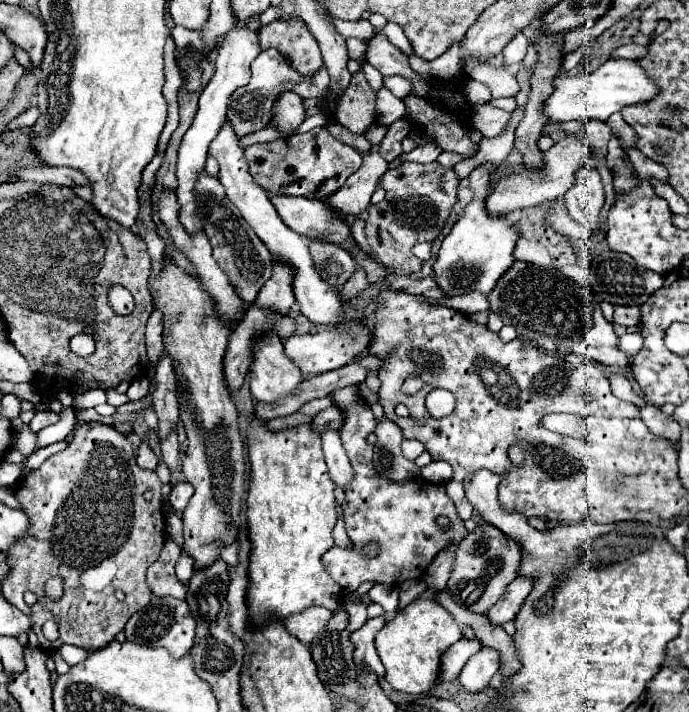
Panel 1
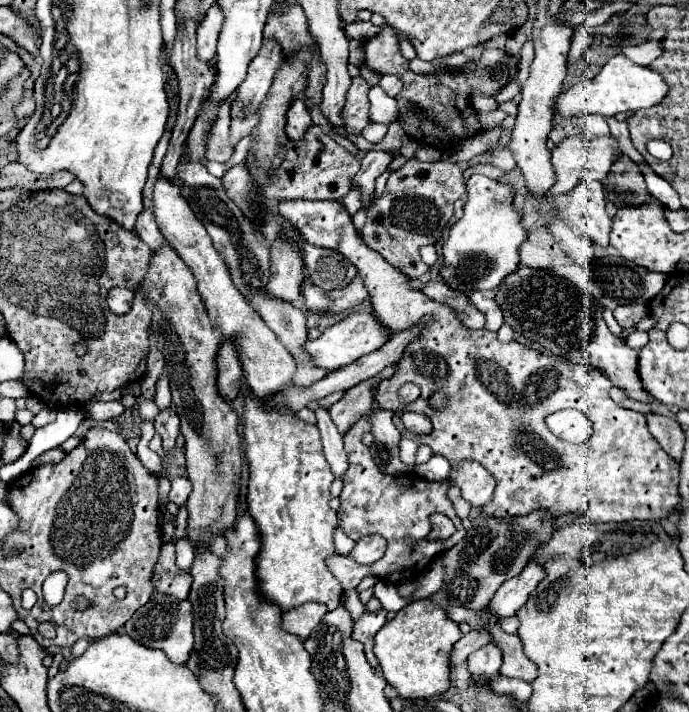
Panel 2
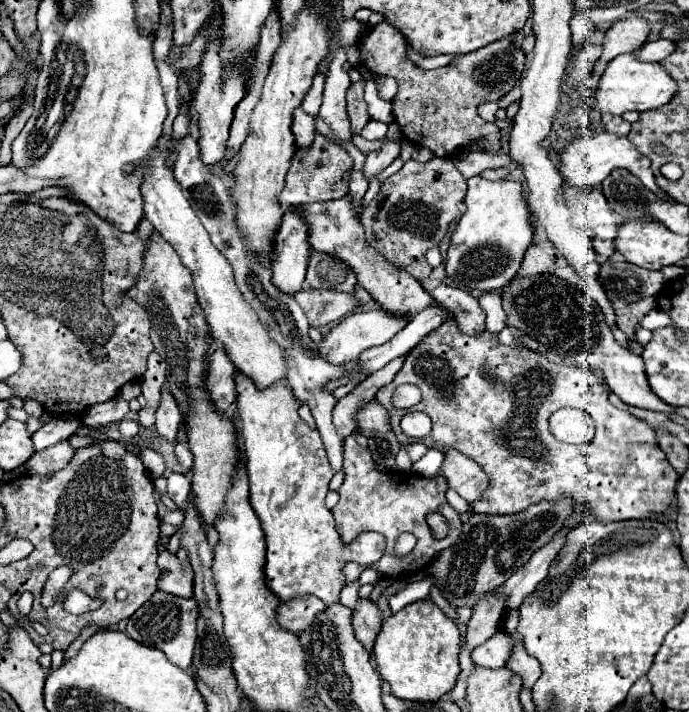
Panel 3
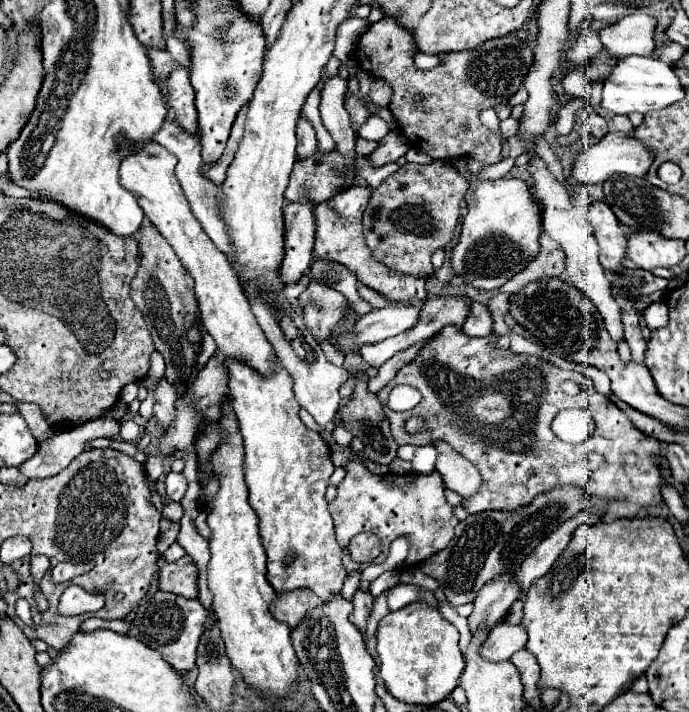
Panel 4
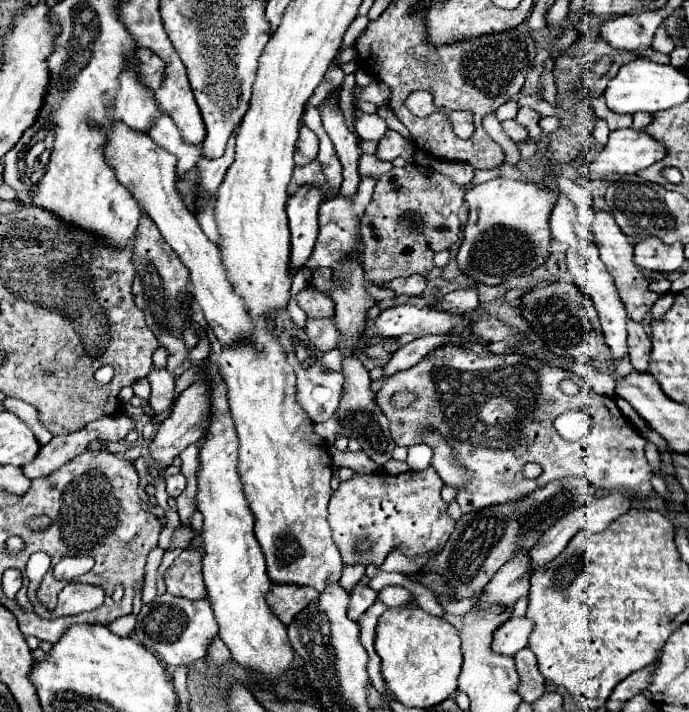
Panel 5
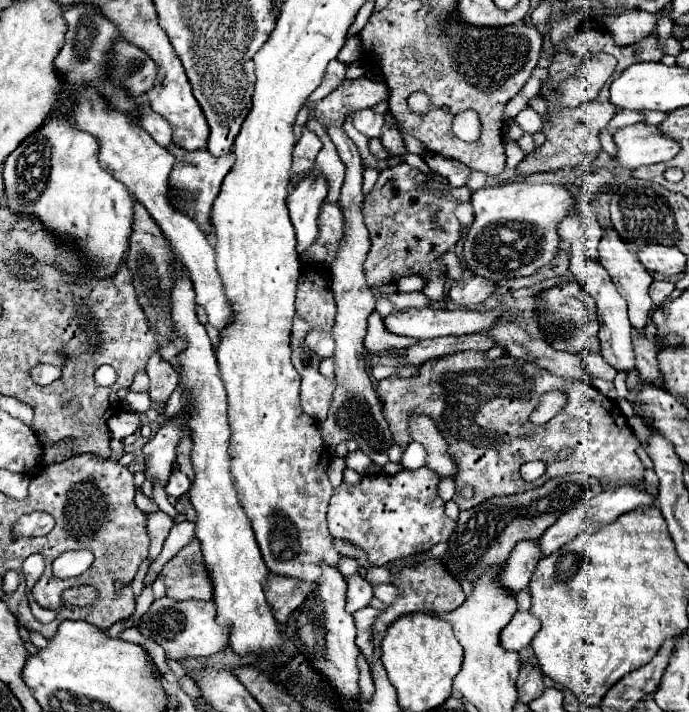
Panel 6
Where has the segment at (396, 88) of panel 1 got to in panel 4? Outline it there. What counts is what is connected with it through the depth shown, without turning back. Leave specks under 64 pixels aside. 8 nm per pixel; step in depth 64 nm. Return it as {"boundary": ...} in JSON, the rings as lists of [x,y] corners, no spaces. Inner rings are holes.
{"boundary":[[[374,80],[374,82],[372,82],[370,98],[374,100],[376,106],[388,106],[388,102],[390,102],[390,94],[392,94],[392,90],[390,90],[388,82],[384,82],[384,80]]]}

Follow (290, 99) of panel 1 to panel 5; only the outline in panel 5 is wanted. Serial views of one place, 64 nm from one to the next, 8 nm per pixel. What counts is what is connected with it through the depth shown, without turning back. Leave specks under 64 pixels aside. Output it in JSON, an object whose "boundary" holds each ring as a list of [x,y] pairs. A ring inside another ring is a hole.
{"boundary":[[[302,126],[300,130],[300,138],[298,138],[298,144],[296,144],[296,152],[294,152],[294,164],[300,166],[300,164],[310,164],[318,154],[318,138],[316,134]]]}

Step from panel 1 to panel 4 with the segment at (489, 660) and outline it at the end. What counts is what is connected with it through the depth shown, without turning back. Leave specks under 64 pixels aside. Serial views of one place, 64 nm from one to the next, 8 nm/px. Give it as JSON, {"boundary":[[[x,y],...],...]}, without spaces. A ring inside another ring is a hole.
{"boundary":[[[500,622],[490,630],[488,640],[484,642],[480,654],[486,660],[510,660],[510,656],[526,646],[528,632],[524,632],[522,624]]]}

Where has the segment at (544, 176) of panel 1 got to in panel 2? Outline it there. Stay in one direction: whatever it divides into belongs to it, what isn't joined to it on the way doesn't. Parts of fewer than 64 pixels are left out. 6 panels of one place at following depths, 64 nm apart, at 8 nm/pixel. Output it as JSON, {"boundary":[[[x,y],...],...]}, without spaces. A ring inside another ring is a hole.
{"boundary":[[[570,136],[566,138],[562,144],[558,144],[554,150],[552,150],[552,162],[554,162],[554,170],[556,170],[556,184],[554,188],[548,192],[550,196],[558,196],[558,194],[564,194],[572,188],[576,188],[576,184],[580,180],[602,180],[610,166],[622,156],[622,150],[616,142],[616,138],[612,136],[606,136],[606,138],[590,138],[586,140],[584,136]]]}

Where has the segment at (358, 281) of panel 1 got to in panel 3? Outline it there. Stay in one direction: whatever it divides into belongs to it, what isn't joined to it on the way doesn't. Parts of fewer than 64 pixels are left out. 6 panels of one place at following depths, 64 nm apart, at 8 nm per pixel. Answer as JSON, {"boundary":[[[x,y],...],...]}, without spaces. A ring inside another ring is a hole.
{"boundary":[[[358,284],[354,294],[346,292],[336,292],[336,290],[314,290],[314,288],[304,288],[296,296],[296,302],[304,310],[310,326],[314,328],[324,328],[330,322],[336,322],[350,314],[358,302],[366,306],[376,306],[372,296]]]}

